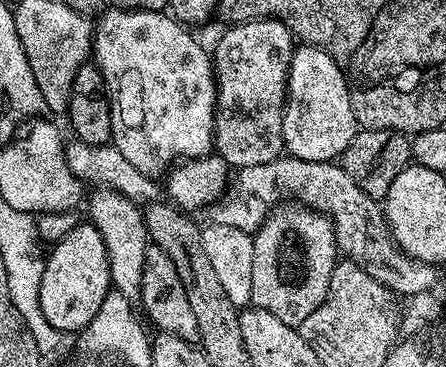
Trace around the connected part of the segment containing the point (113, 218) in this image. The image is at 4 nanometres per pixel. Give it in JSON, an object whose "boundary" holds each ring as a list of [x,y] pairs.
{"boundary":[[[95,188],[91,193],[94,194],[91,197],[89,194],[88,197],[88,205],[90,201],[88,221],[89,224],[96,227],[96,231],[100,231],[100,239],[104,239],[104,247],[108,251],[110,284],[120,295],[124,295],[124,299],[128,299],[131,303],[141,302],[140,283],[144,279],[144,259],[148,248],[148,234],[143,210],[135,202],[130,201],[124,195],[120,195],[114,189]]]}

